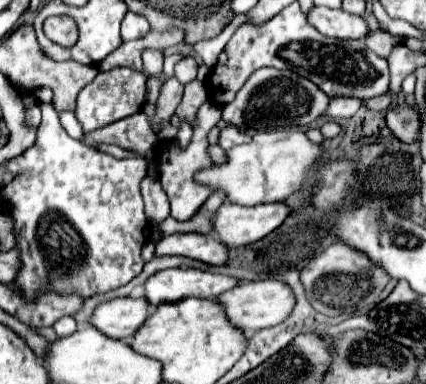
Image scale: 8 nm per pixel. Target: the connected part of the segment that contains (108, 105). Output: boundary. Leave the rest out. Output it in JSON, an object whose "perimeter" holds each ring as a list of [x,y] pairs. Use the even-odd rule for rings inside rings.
{"perimeter":[[[113,67],[109,71],[101,71],[91,83],[87,83],[79,97],[77,97],[77,109],[75,115],[79,119],[79,123],[83,125],[83,131],[93,131],[99,127],[105,127],[113,121],[119,121],[123,117],[129,117],[137,111],[141,111],[145,107],[145,95],[147,95],[147,87],[145,87],[147,79],[143,73],[129,69],[129,67]]]}

